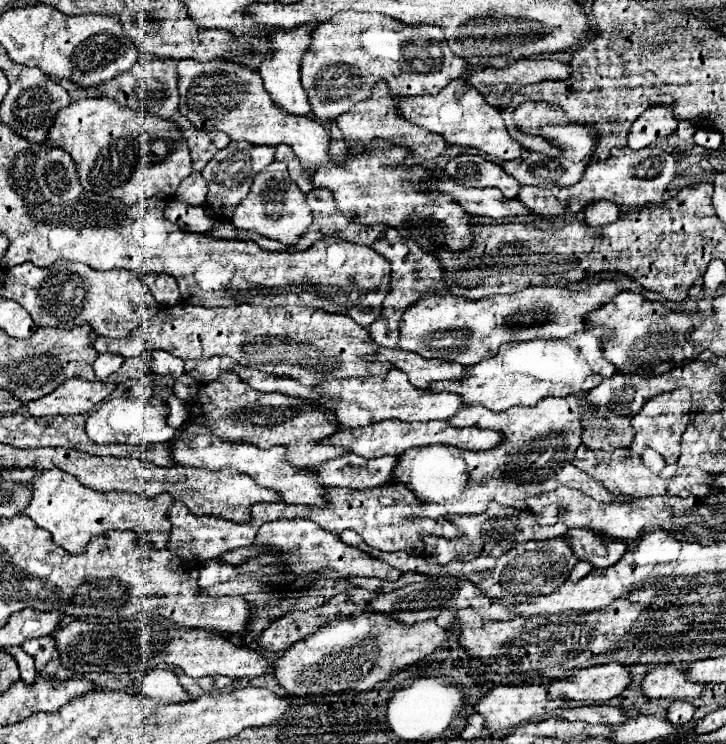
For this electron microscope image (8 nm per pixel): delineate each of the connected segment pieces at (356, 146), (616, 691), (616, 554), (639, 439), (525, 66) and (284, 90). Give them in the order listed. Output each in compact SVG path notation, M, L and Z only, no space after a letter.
M390 94L388 96L380 96L380 98L368 98L364 102L356 104L354 108L350 108L346 114L338 116L336 122L342 128L344 140L352 144L354 152L362 152L362 146L366 146L374 138L390 140L392 144L398 144L398 146L404 146L404 148L412 150L414 158L408 158L410 164L418 164L418 162L424 162L424 160L438 158L450 144L444 144L444 138L436 136L434 132L418 128L416 124L408 124L408 120L404 120L398 114L398 108L396 108L398 100L400 100L398 96L390 96Z
M612 662L578 670L562 680L552 680L548 684L548 694L550 698L606 702L614 696L620 696L630 682L632 674L628 672L628 666Z
M572 528L566 534L574 554L596 568L608 568L616 564L616 560L620 560L620 556L624 556L628 550L628 544L620 544L620 540L612 540L612 544L608 544L608 540L600 540L600 536L588 532L588 528Z
M668 392L664 396L660 394L654 398L654 402L646 402L644 408L636 416L632 416L632 428L636 434L634 434L634 442L630 444L630 450L642 454L644 448L652 448L664 456L666 464L676 464L680 456L680 438L688 422L690 422L690 392Z
M522 58L522 60L516 60L512 62L510 66L502 68L502 70L496 70L496 68L484 68L472 76L466 78L468 84L472 84L484 98L490 106L498 108L498 110L504 110L512 96L520 90L520 88L526 88L526 86L534 86L534 84L542 84L546 80L568 80L570 78L570 66L564 64L564 62L558 62L558 60L530 60L530 58Z
M314 24L296 26L292 30L272 30L272 36L268 38L272 44L272 50L268 56L264 56L264 62L260 64L260 76L264 80L264 88L270 92L272 100L280 104L288 114L306 116L310 112L308 96L300 84L300 60L304 58L304 52L308 48L308 40L312 40L312 28Z

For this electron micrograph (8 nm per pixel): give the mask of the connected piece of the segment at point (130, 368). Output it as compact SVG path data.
M133 357L127 359L127 361L120 366L120 370L110 375L106 381L120 384L120 382L126 382L126 380L130 380L130 378L142 378L142 376L146 376L146 374L150 374L150 368L144 364L142 357Z

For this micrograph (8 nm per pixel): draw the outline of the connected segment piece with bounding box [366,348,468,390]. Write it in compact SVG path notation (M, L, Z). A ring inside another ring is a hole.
M378 348L376 354L366 356L366 360L390 362L392 366L404 370L408 380L416 388L430 388L432 382L438 380L462 380L468 374L468 366L446 362L446 360L424 360L416 352L404 352L400 348Z

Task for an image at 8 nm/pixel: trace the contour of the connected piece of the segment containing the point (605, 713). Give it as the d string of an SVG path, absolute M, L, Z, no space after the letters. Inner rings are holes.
M590 704L590 706L578 706L578 708L570 708L564 710L558 718L562 720L580 720L580 722L588 722L588 724L622 724L624 720L628 720L628 716L624 714L622 708L618 706L608 706L608 704Z

